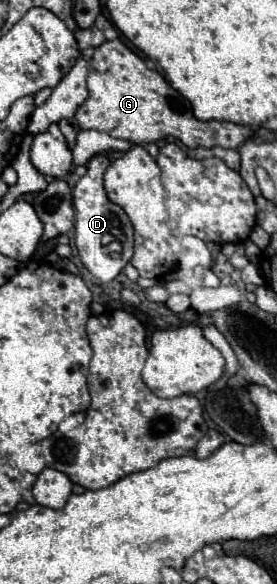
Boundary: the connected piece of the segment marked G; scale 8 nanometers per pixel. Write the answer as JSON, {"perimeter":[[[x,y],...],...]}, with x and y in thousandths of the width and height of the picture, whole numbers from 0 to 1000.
{"perimeter":[[[383,68],[354,79],[354,113],[318,130],[318,168],[282,182],[260,216],[282,223],[368,223],[412,236],[448,236],[484,247],[570,243],[578,236],[643,236],[664,250],[809,250],[859,253],[910,223],[874,212],[801,209],[801,205],[715,205],[686,192],[671,168],[614,151],[578,123],[527,116],[520,103],[462,86],[433,68]]]}

